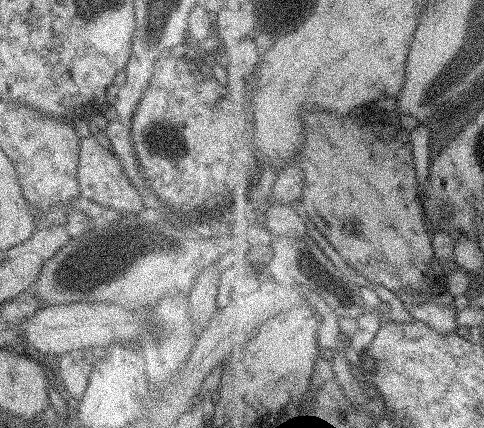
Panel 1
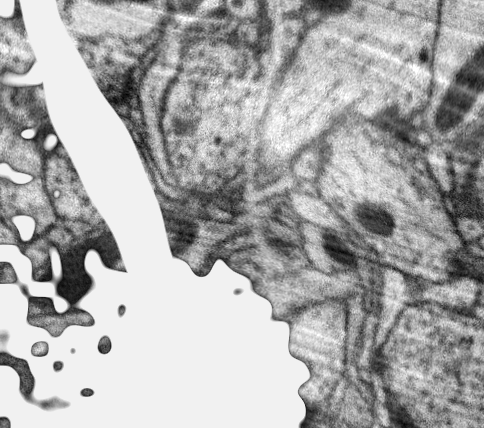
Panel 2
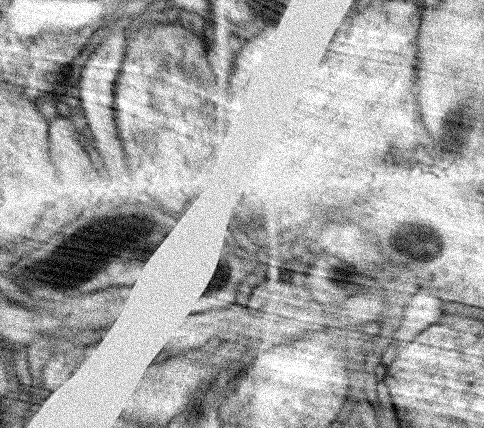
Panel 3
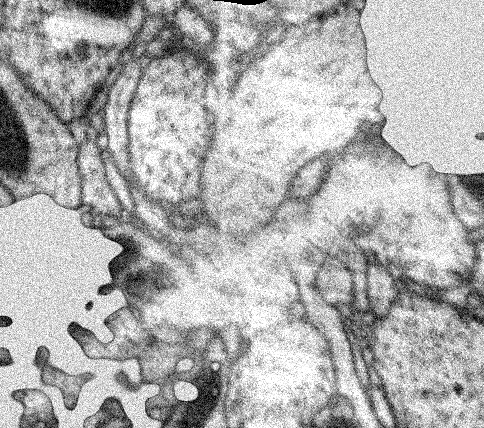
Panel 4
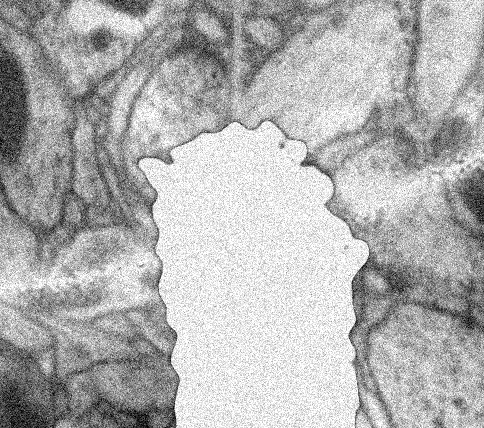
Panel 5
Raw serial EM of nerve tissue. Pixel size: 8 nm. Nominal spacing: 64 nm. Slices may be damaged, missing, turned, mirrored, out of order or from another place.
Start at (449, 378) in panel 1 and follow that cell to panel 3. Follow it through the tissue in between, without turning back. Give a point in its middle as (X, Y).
(460, 395)

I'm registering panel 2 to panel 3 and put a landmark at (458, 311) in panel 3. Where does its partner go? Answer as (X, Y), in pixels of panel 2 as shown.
(426, 288)

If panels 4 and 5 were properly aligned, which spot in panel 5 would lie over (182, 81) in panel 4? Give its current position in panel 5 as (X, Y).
(193, 82)

